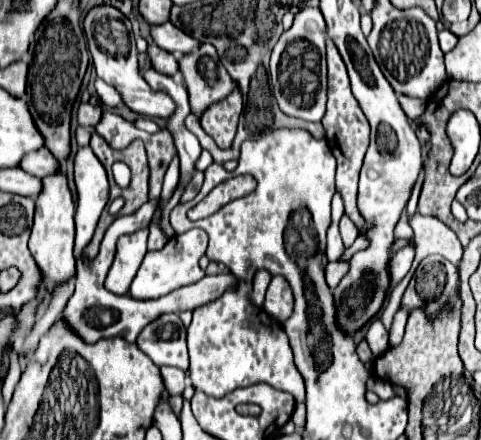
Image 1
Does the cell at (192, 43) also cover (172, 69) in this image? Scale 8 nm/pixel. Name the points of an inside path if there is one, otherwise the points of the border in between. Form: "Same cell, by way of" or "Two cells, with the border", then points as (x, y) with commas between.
Two cells, with the border (152, 42), (155, 43), (157, 47), (163, 48), (165, 51), (170, 52), (170, 54), (173, 54), (178, 59)

